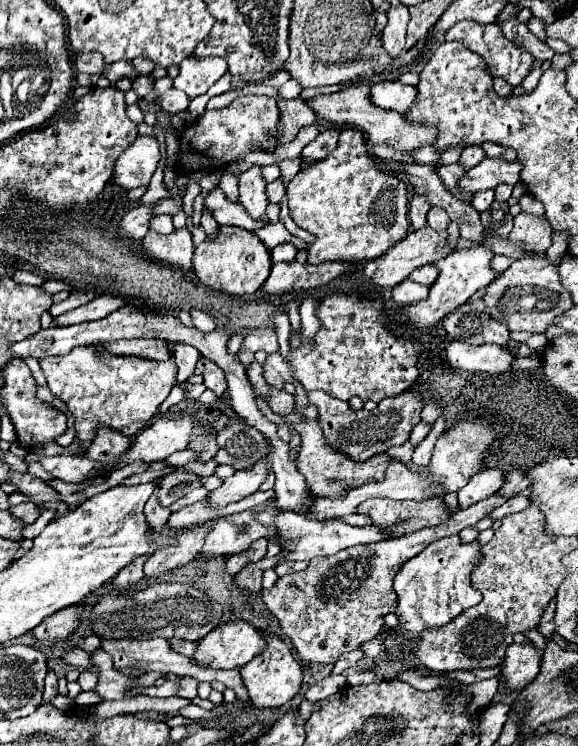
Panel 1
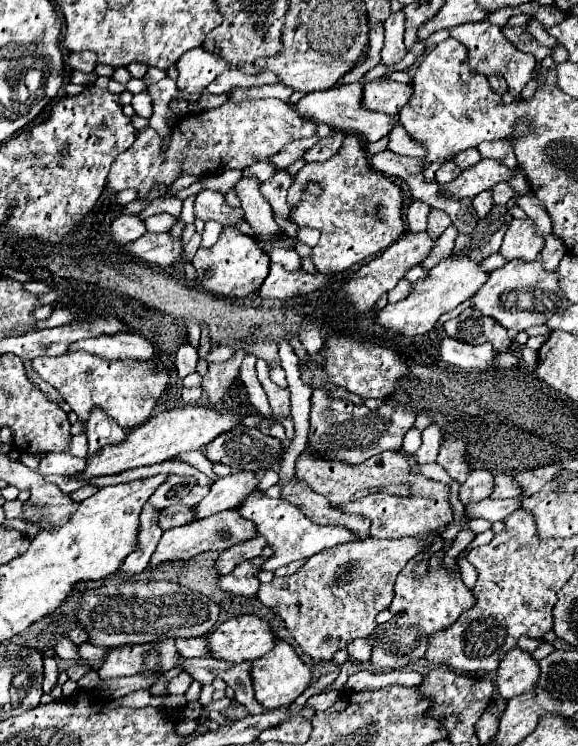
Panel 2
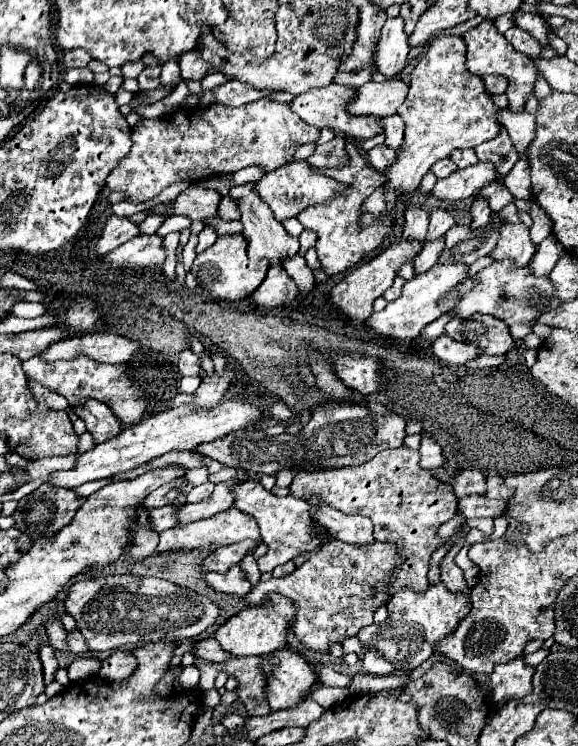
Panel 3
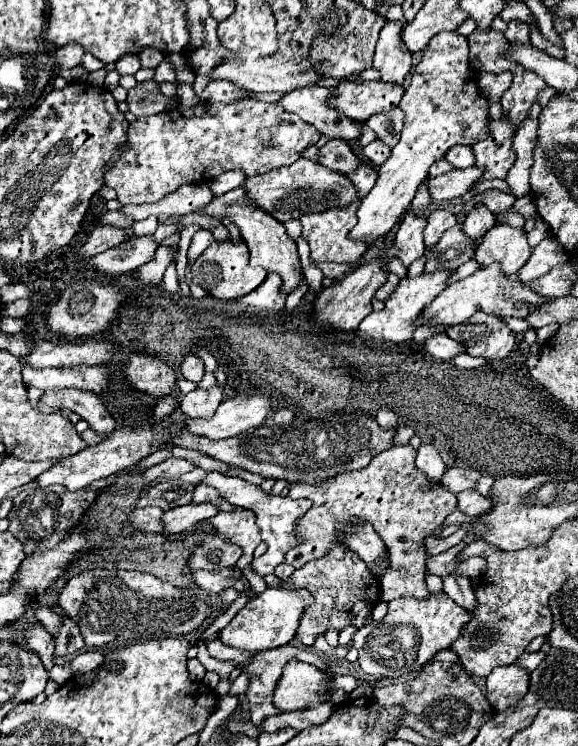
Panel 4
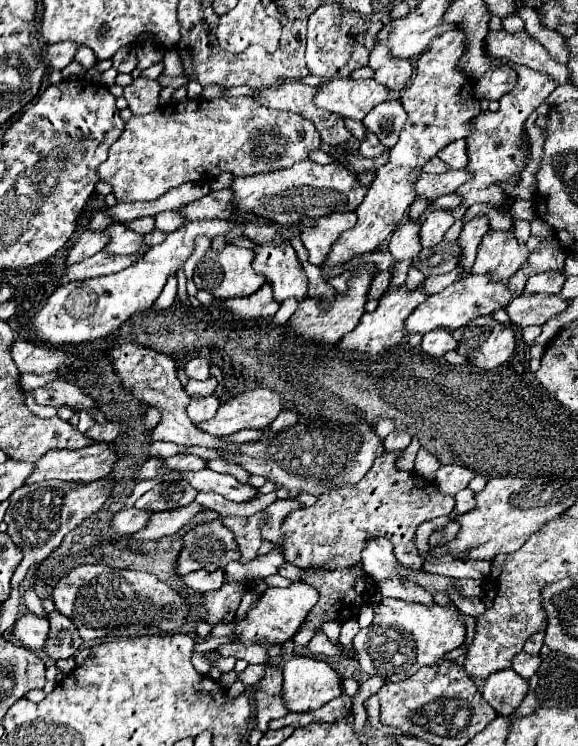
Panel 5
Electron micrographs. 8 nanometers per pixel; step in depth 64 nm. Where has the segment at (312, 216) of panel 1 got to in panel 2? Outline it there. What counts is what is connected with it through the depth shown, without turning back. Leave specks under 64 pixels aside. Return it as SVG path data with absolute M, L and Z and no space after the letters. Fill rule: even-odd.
M346 134L340 152L322 164L306 164L296 182L290 186L288 202L294 206L292 220L298 226L320 230L322 238L314 246L314 266L326 274L334 276L346 268L380 254L386 250L404 230L400 208L402 208L402 190L382 172L376 172L356 134ZM308 182L318 182L324 192L322 196L310 196L304 192Z

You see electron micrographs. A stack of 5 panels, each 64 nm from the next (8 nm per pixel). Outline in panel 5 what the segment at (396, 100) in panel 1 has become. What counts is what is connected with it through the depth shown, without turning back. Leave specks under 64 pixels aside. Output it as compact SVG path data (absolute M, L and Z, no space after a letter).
M330 78L328 82L320 84L316 88L314 94L314 106L324 108L328 112L334 112L338 116L344 118L352 118L352 120L364 120L364 116L378 104L378 102L386 102L386 100L394 100L400 98L400 94L396 92L388 92L386 86L378 84L376 80L368 78L368 80L352 80L352 78Z

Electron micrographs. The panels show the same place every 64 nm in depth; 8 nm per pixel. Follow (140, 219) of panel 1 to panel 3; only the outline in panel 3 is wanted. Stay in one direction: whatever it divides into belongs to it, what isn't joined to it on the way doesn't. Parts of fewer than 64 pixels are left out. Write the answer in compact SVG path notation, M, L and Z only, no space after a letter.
M110 216L106 220L104 232L96 238L96 252L100 256L104 256L106 252L118 248L120 244L128 242L130 238L138 236L138 224L130 222L128 218L120 218L120 216Z

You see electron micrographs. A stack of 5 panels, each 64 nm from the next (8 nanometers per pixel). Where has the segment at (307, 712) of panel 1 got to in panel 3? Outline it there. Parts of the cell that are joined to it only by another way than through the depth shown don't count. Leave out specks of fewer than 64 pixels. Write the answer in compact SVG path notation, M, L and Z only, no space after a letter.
M321 683L317 690L310 694L310 698L318 702L323 708L330 709L341 703L349 696L347 687L329 687Z

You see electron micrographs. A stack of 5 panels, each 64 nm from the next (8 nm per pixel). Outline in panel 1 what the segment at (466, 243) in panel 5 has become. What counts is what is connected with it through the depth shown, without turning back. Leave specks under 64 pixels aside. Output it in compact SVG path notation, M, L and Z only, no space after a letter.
M484 190L484 192L478 192L478 194L474 194L474 198L472 198L472 206L482 214L482 212L486 212L488 208L490 208L490 204L494 202L494 190Z

